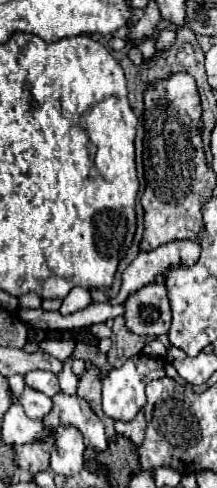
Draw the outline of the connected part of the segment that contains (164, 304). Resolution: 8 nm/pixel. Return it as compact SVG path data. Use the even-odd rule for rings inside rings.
M147 284L139 294L131 294L123 302L125 308L125 326L129 332L139 336L155 338L167 334L171 328L171 310L169 298L163 284Z

